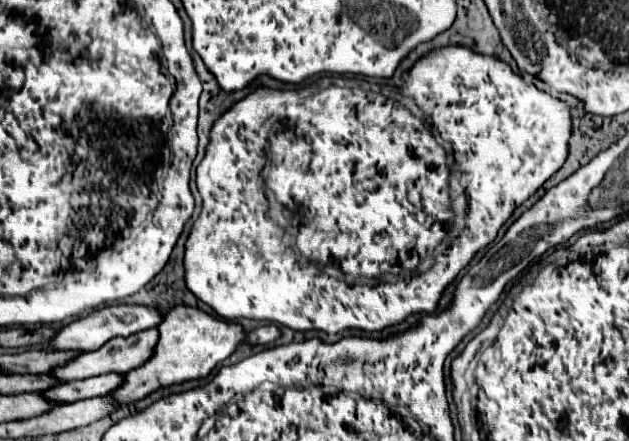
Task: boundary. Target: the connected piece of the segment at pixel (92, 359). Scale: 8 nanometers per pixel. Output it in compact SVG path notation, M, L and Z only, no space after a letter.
M149 328L143 332L137 332L129 338L111 338L109 342L105 342L105 346L101 346L99 350L93 352L81 352L77 354L77 358L69 360L65 366L57 366L57 370L51 370L49 374L53 378L57 378L59 382L73 382L73 380L85 380L91 376L101 376L101 374L125 374L127 370L133 370L141 364L145 364L151 354L153 354L153 346L157 342L157 328Z

